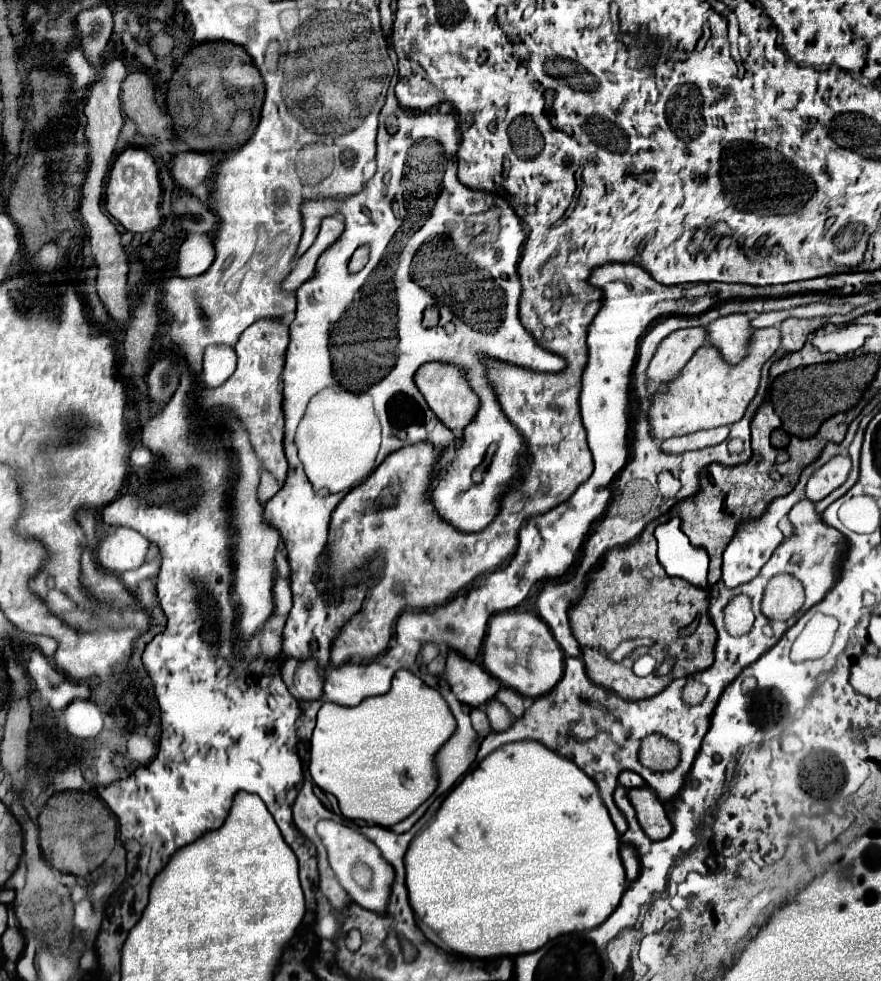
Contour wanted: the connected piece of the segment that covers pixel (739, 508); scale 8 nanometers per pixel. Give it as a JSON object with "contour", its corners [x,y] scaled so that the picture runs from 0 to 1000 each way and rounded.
{"contour":[[[969,415],[960,421],[953,421],[944,427],[940,427],[926,445],[922,448],[906,448],[899,445],[897,454],[890,458],[894,468],[881,474],[885,458],[876,456],[874,452],[874,439],[872,439],[872,425],[858,425],[854,429],[854,468],[844,474],[835,476],[822,476],[822,474],[806,474],[797,486],[797,501],[790,503],[790,507],[783,507],[779,513],[772,513],[779,517],[779,545],[788,556],[801,558],[806,566],[806,582],[804,582],[804,596],[813,596],[820,588],[820,564],[824,556],[831,551],[835,539],[844,531],[860,529],[869,517],[883,509],[894,505],[906,488],[913,476],[917,476],[922,470],[928,468],[938,452],[953,452],[960,445],[965,429],[969,429],[976,423],[976,415]]]}

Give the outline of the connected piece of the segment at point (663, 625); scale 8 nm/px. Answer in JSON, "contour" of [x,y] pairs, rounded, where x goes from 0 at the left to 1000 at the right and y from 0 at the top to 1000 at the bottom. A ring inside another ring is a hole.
{"contour":[[[754,527],[742,529],[733,535],[731,543],[715,556],[697,558],[686,566],[683,576],[679,574],[670,584],[670,594],[658,615],[647,623],[649,643],[661,657],[661,670],[665,676],[667,690],[695,704],[699,704],[708,713],[736,713],[754,704],[765,692],[788,688],[799,684],[810,674],[810,657],[813,657],[813,639],[801,621],[801,600],[783,596],[776,590],[758,590],[754,578],[745,568],[745,549],[740,537],[756,531]],[[792,635],[790,641],[781,647],[772,647],[772,641]],[[731,649],[738,651],[738,660],[724,660],[717,668],[708,670],[704,676],[692,672],[692,666],[711,651]],[[738,666],[751,676],[751,672],[765,668],[770,676],[758,690],[745,690],[738,686],[736,690],[722,690],[717,684],[720,674]]]}

